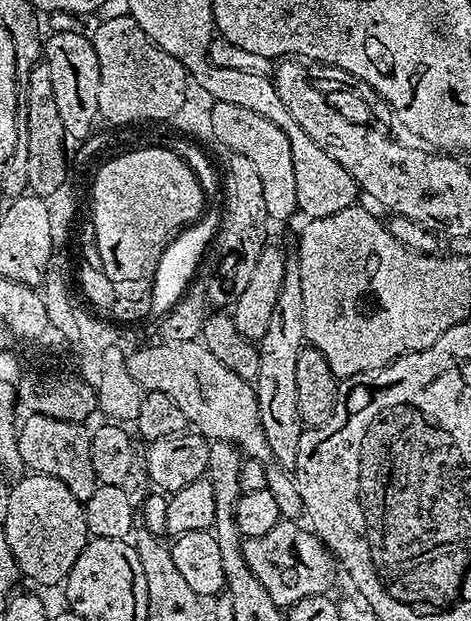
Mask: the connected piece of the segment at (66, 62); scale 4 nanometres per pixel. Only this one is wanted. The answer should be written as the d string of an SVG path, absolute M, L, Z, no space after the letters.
M56 32L44 41L43 63L50 66L50 79L54 85L54 99L58 106L58 115L62 118L65 137L74 138L79 142L91 136L97 127L96 120L101 119L98 110L98 54L94 54L94 46L87 35L80 32Z

